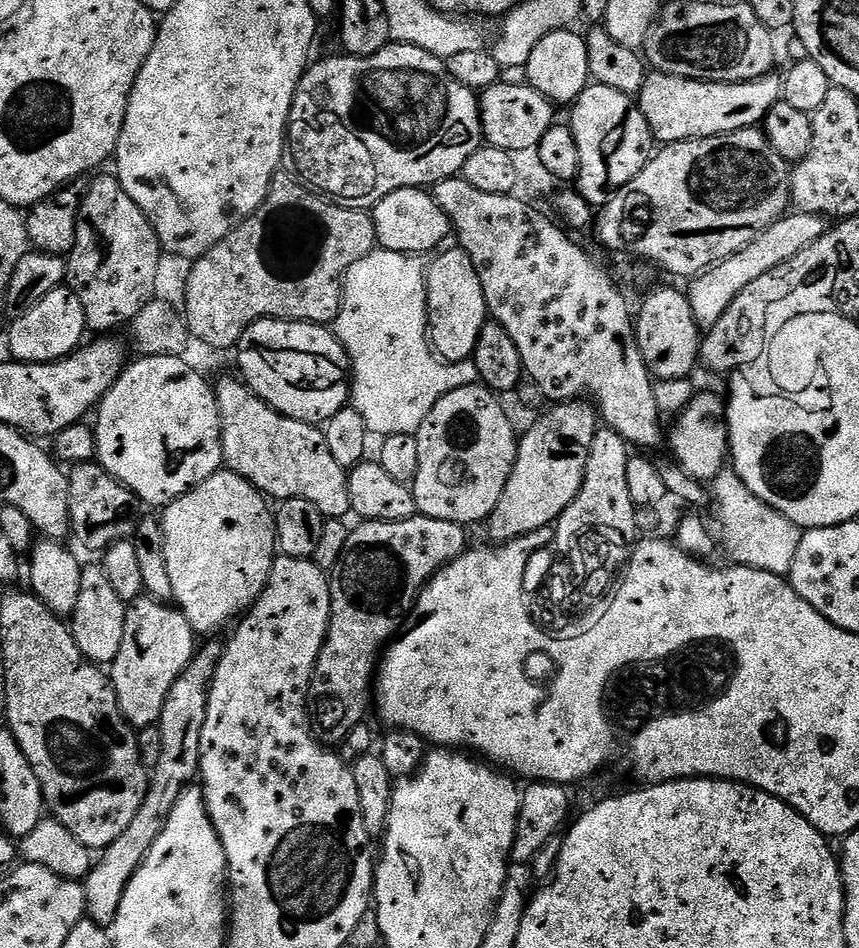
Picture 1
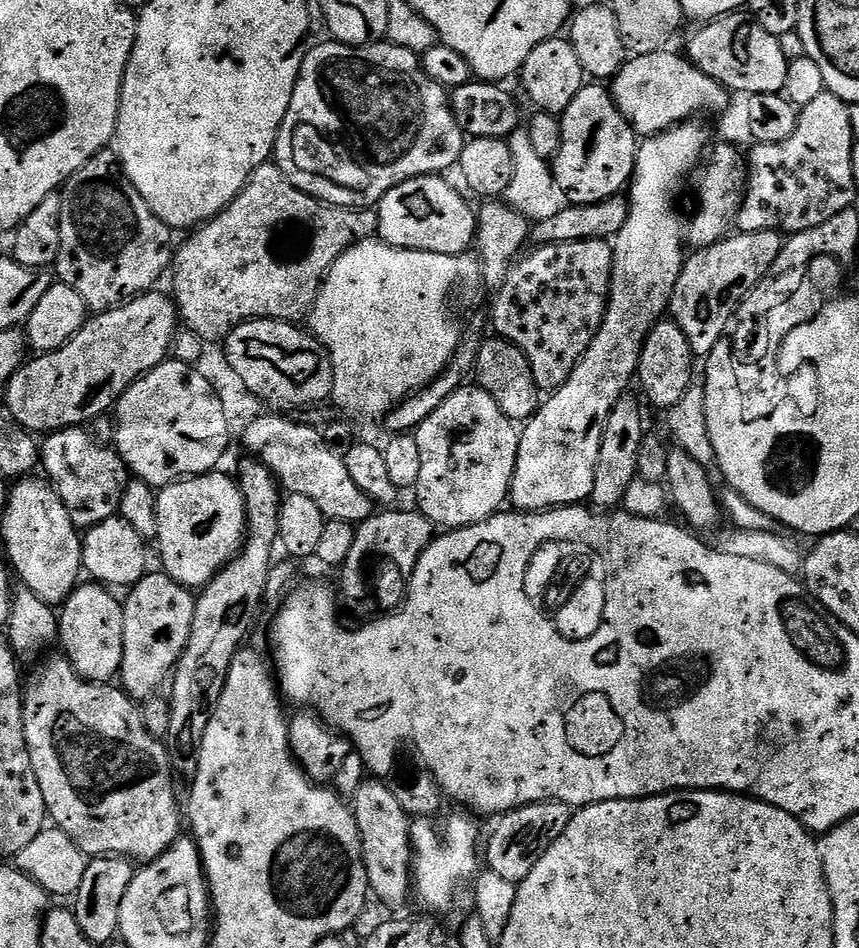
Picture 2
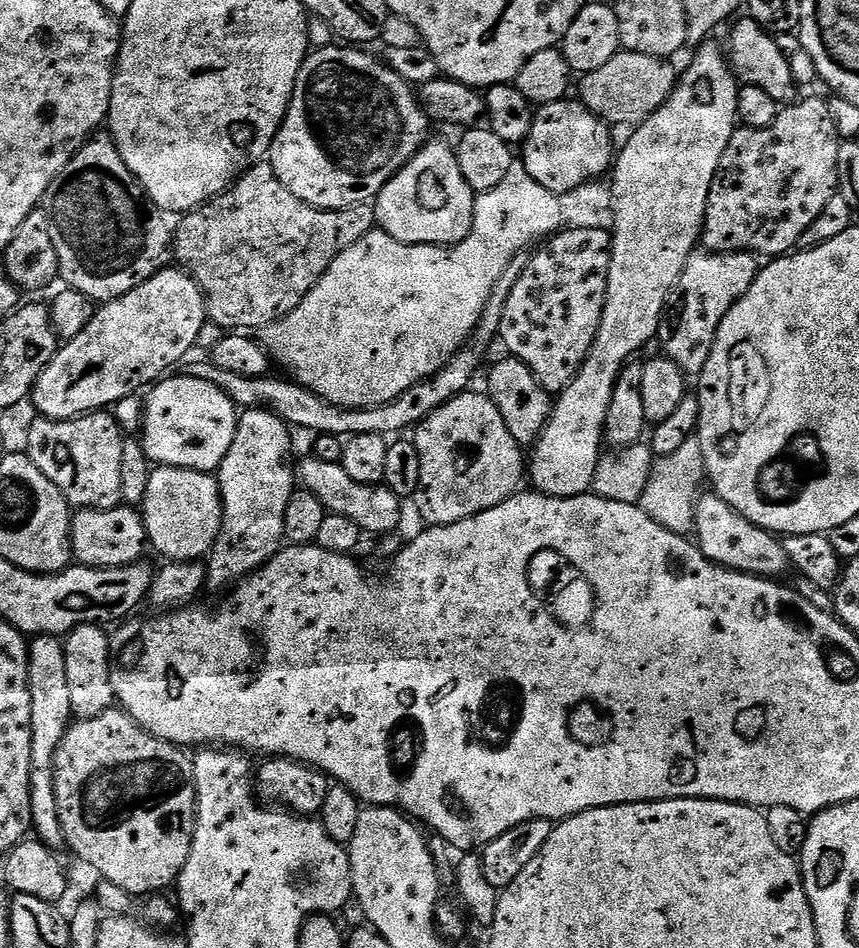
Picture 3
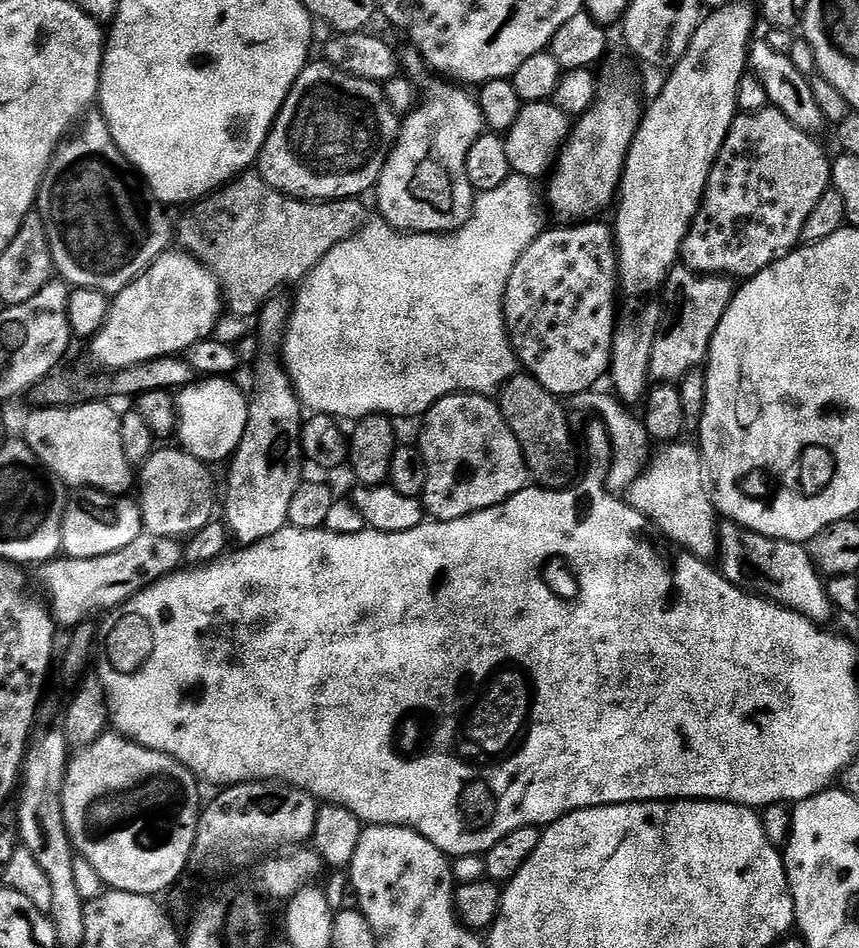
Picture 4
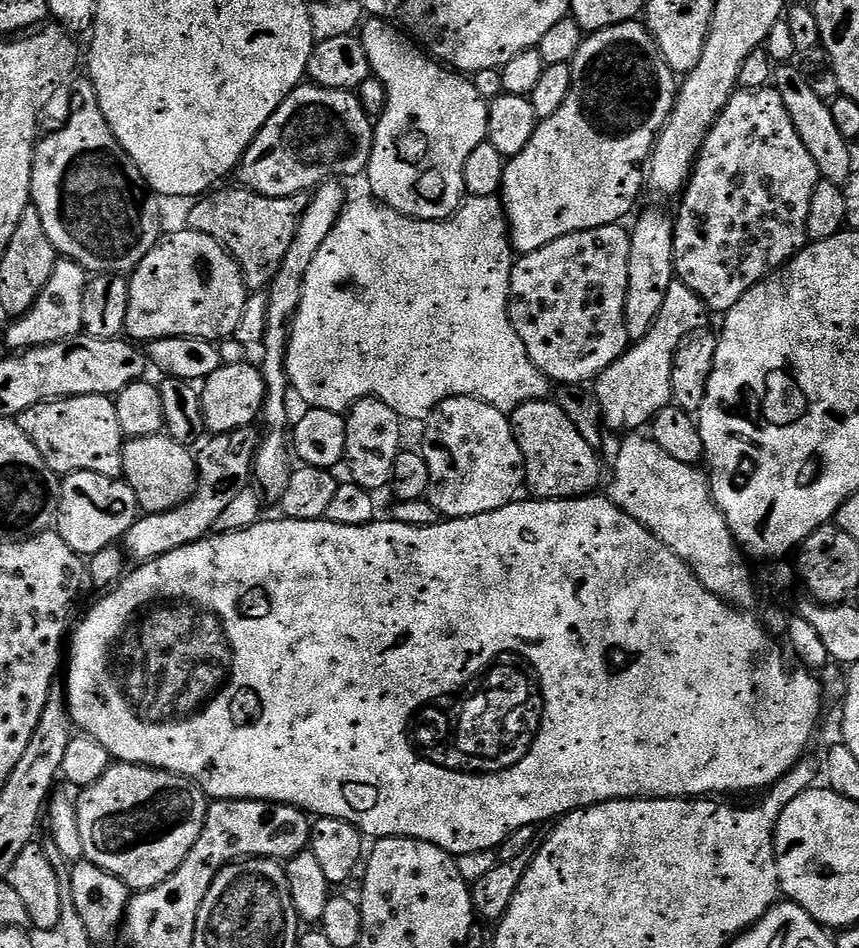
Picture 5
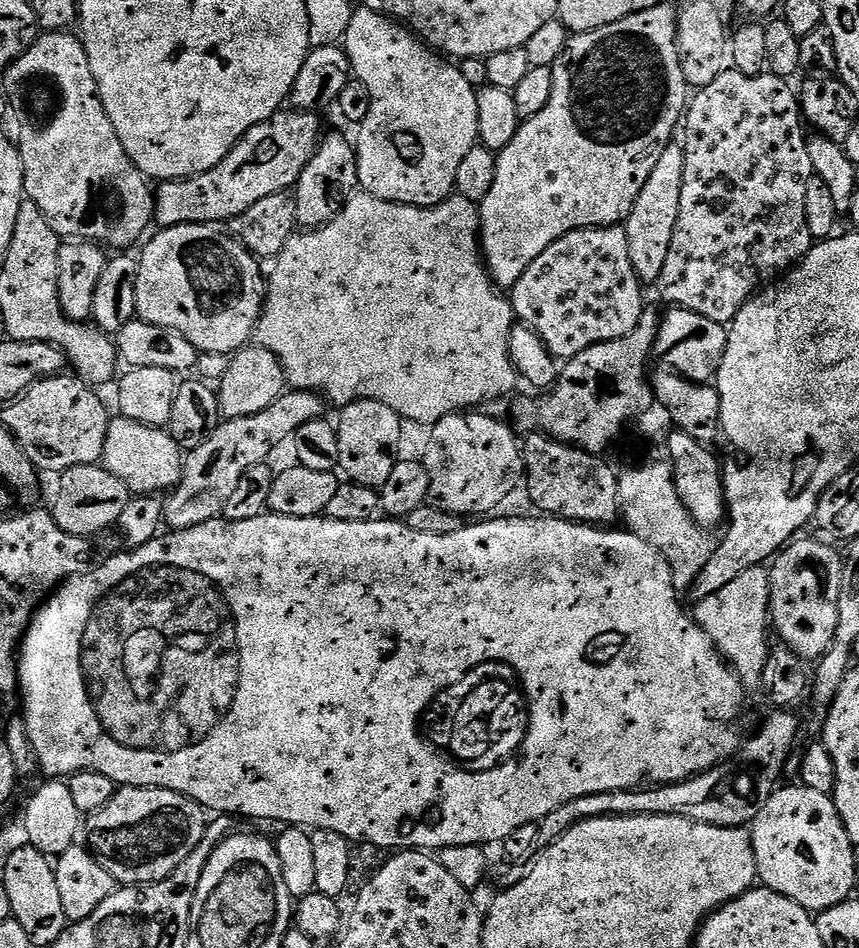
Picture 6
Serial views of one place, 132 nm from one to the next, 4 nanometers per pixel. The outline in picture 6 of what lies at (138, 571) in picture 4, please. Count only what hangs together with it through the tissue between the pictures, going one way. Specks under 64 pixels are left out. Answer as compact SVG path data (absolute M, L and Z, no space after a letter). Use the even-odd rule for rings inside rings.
M288 390L258 414L219 423L200 446L187 453L182 478L171 489L164 506L164 524L179 530L223 517L226 502L230 502L234 490L238 490L242 474L246 474L250 466L265 463L272 448L283 440L291 441L300 427L321 419L325 415L324 407L326 401L318 392Z

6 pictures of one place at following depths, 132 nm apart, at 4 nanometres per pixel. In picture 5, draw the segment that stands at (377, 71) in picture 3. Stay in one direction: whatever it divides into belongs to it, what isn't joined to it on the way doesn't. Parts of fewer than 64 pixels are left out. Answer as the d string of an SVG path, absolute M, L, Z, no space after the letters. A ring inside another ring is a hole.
M311 82L301 83L300 87L282 102L282 106L278 106L266 126L262 126L254 142L250 142L246 154L240 160L239 183L263 196L286 198L311 193L333 178L356 176L359 172L360 175L367 173L375 133L373 117L368 115L364 103L355 91L343 92L333 88L321 88Z

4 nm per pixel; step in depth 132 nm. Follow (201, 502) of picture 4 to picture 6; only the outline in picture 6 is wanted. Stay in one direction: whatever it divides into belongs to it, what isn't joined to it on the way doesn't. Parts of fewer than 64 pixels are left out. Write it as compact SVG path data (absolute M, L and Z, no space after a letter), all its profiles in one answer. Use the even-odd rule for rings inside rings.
M122 415L109 419L102 467L122 481L129 493L136 496L167 493L182 478L185 459L185 453L168 430L151 428Z

